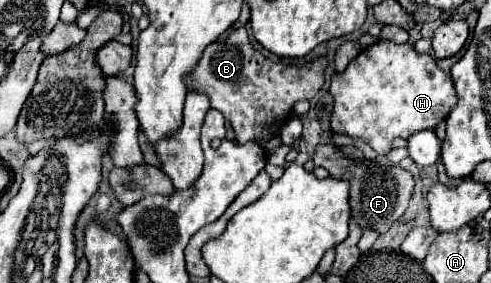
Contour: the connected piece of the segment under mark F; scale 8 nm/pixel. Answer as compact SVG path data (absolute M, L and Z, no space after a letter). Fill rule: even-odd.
M317 146L315 154L313 154L313 162L315 162L315 166L323 166L333 178L351 182L351 188L349 188L351 216L355 218L355 222L361 228L371 228L379 234L385 234L391 228L391 224L395 224L403 216L415 182L413 182L413 176L407 170L403 170L401 166L379 164L373 160L355 162L355 160L343 156L343 152L337 146Z

